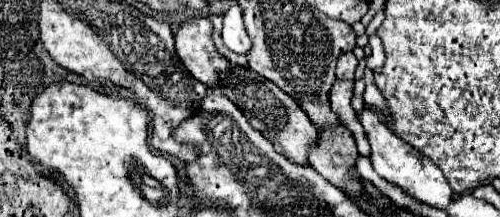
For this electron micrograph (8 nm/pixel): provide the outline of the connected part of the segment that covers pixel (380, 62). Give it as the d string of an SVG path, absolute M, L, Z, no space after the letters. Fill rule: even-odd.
M371 35L369 37L369 47L371 47L371 55L367 57L367 66L375 71L384 65L386 56L383 53L383 45L381 45L381 39L377 35Z

